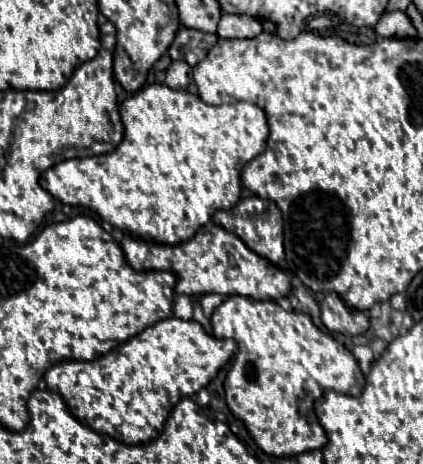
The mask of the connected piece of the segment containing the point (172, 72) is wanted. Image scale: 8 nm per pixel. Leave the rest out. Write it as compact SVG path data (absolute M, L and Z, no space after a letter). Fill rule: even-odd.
M176 60L166 70L166 86L186 88L190 84L190 66L184 60Z

